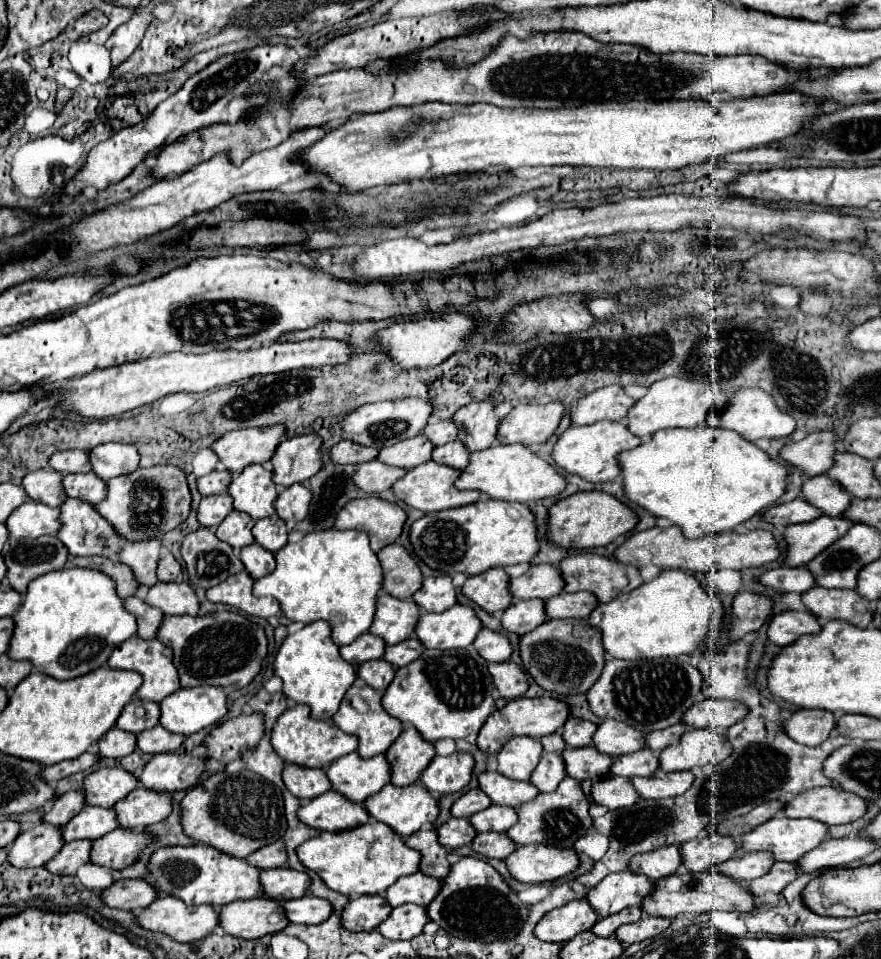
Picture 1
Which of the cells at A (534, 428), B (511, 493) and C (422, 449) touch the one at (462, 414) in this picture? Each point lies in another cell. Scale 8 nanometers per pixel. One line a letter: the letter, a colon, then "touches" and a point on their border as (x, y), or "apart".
A: touches (496, 430)
B: touches (484, 448)
C: apart

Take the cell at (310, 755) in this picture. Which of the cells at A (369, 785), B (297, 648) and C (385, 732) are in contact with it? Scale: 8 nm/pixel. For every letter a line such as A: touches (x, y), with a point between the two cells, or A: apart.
A: touches (338, 758)
B: touches (309, 712)
C: touches (349, 734)

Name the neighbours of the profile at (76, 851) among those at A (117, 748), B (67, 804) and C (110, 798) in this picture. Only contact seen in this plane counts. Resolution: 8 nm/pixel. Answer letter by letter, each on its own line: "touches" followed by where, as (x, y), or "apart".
A: apart
B: apart
C: apart

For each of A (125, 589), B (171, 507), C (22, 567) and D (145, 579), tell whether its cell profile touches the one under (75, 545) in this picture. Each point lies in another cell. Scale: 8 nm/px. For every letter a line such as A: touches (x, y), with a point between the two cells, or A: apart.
A: touches (95, 555)
B: touches (107, 522)
C: touches (63, 544)
D: touches (118, 550)

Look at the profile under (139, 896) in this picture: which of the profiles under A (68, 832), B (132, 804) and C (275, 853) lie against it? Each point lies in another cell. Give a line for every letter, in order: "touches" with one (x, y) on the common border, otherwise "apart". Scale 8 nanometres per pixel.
A: apart
B: apart
C: apart

